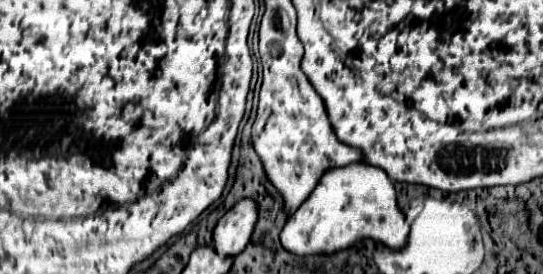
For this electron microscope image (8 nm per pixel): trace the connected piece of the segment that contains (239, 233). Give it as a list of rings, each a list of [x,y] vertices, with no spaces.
[[[252,197],[240,199],[216,225],[214,249],[222,255],[238,255],[250,241],[258,219],[258,201]]]

